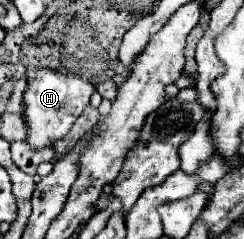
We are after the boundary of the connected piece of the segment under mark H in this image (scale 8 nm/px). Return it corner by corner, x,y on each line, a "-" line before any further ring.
40,70
34,82
24,92
24,118
28,122
28,144
32,148
46,148
54,140
68,134
76,118
82,114
84,106
90,102
94,86
78,76
60,74
54,70

